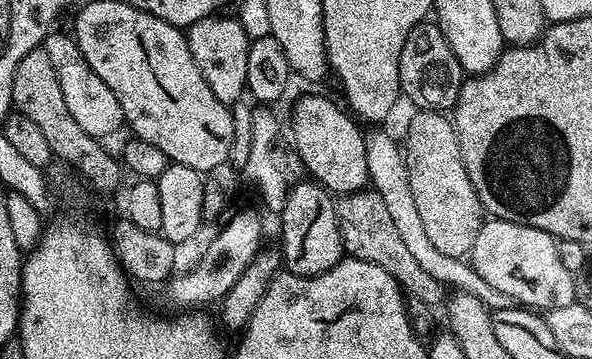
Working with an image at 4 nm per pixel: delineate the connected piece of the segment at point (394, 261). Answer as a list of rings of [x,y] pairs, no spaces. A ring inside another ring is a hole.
[[[372,188],[358,192],[345,193],[336,206],[336,216],[339,219],[340,236],[348,256],[356,257],[362,261],[373,262],[391,274],[397,284],[408,296],[426,300],[439,300],[443,305],[446,300],[446,285],[432,278],[430,274],[418,266],[417,259],[410,254],[401,239],[391,219],[382,197]]]

